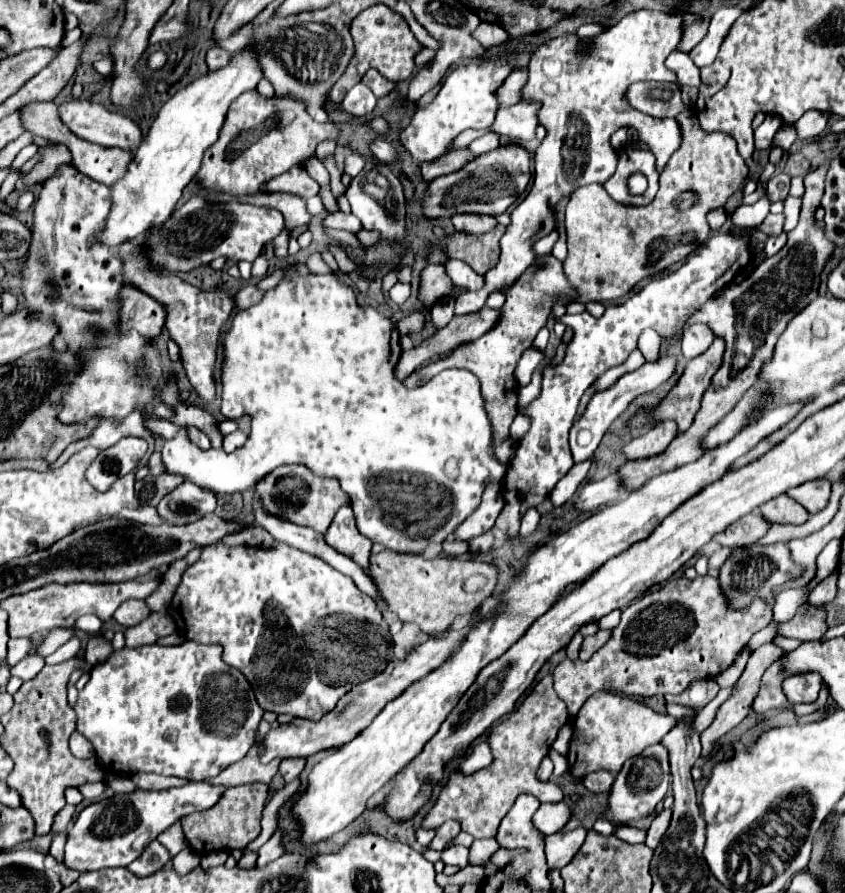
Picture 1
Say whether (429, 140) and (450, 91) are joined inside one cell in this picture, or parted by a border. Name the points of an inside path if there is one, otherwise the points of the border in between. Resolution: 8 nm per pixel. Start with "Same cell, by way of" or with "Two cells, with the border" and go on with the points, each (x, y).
Same cell, by way of (435, 114)

